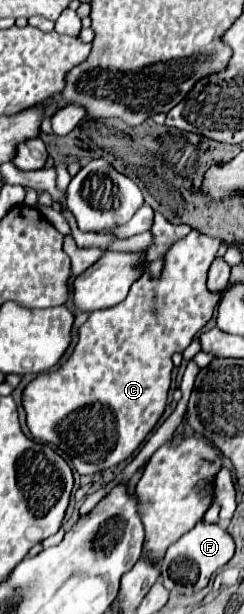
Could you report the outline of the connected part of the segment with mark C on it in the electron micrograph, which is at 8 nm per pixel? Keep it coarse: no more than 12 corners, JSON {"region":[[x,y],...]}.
{"region":[[198,231],[22,393],[80,475],[164,413],[172,355],[212,319]]}

